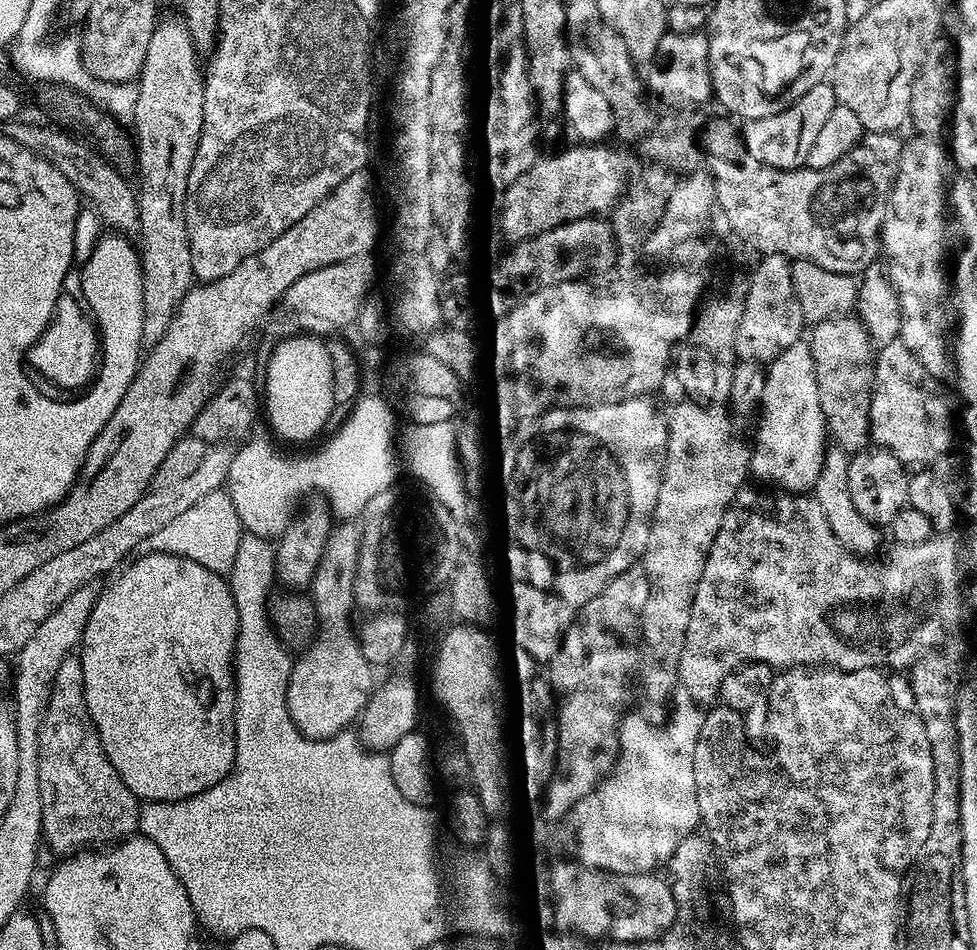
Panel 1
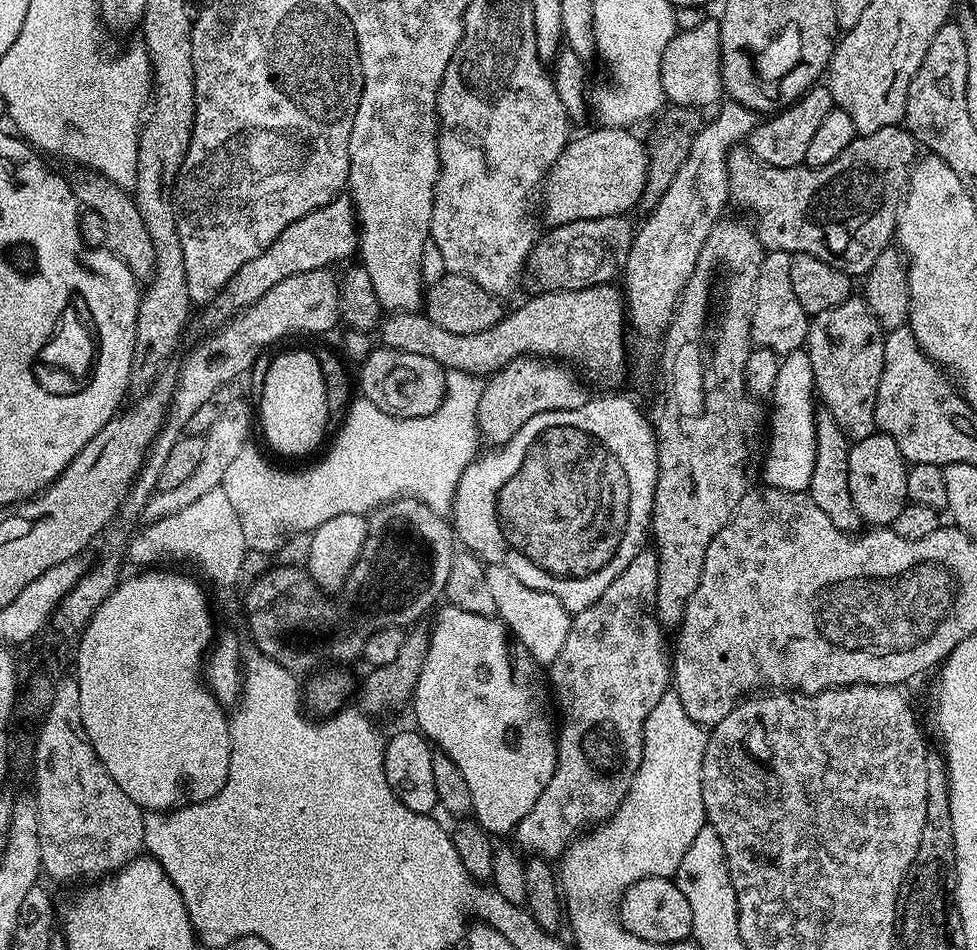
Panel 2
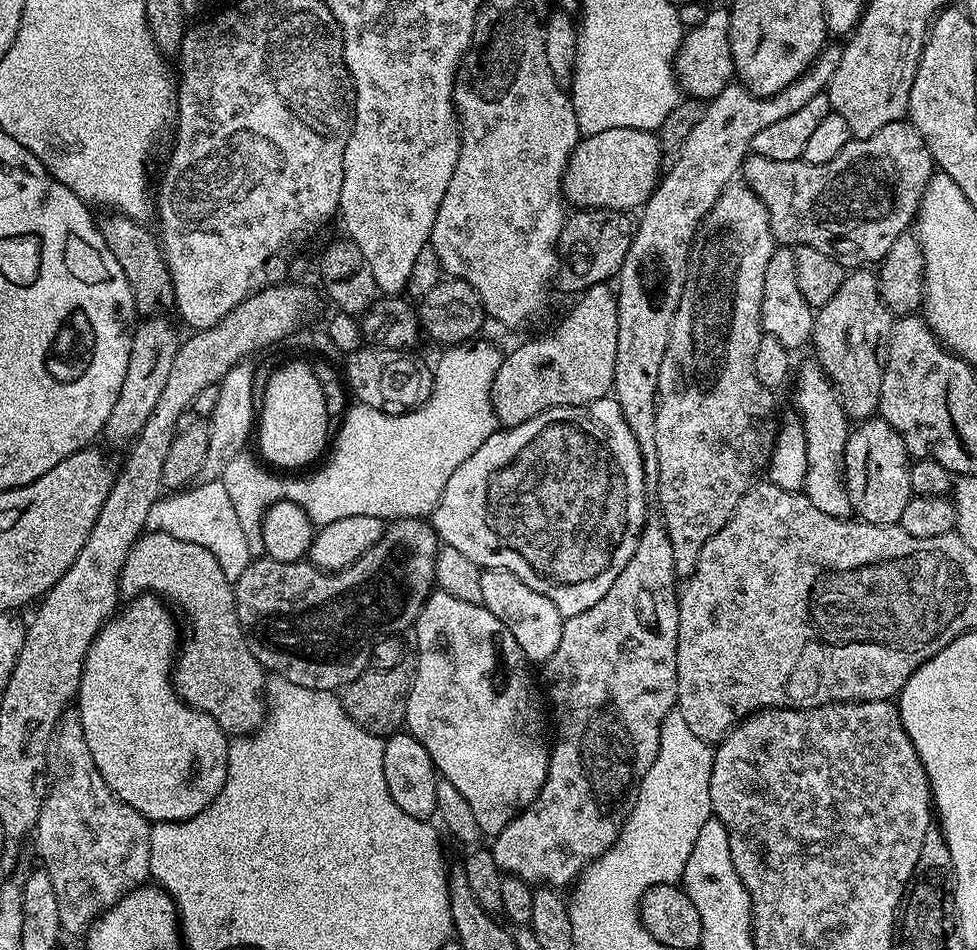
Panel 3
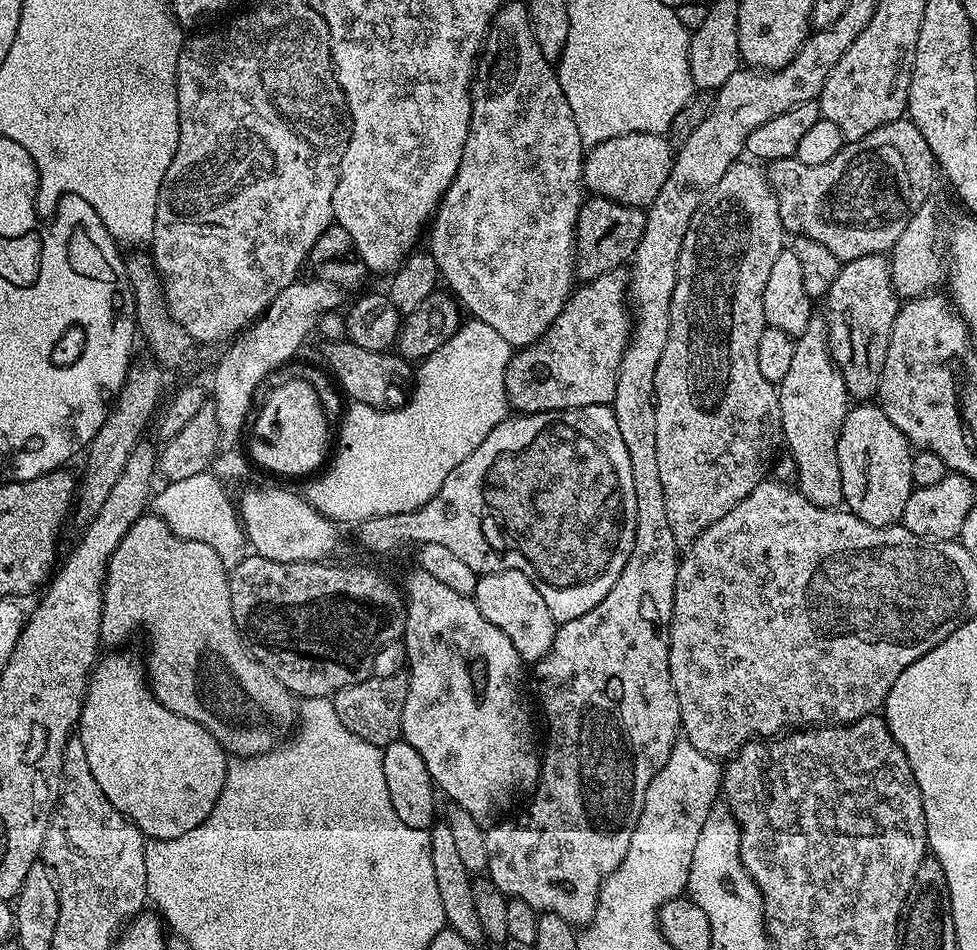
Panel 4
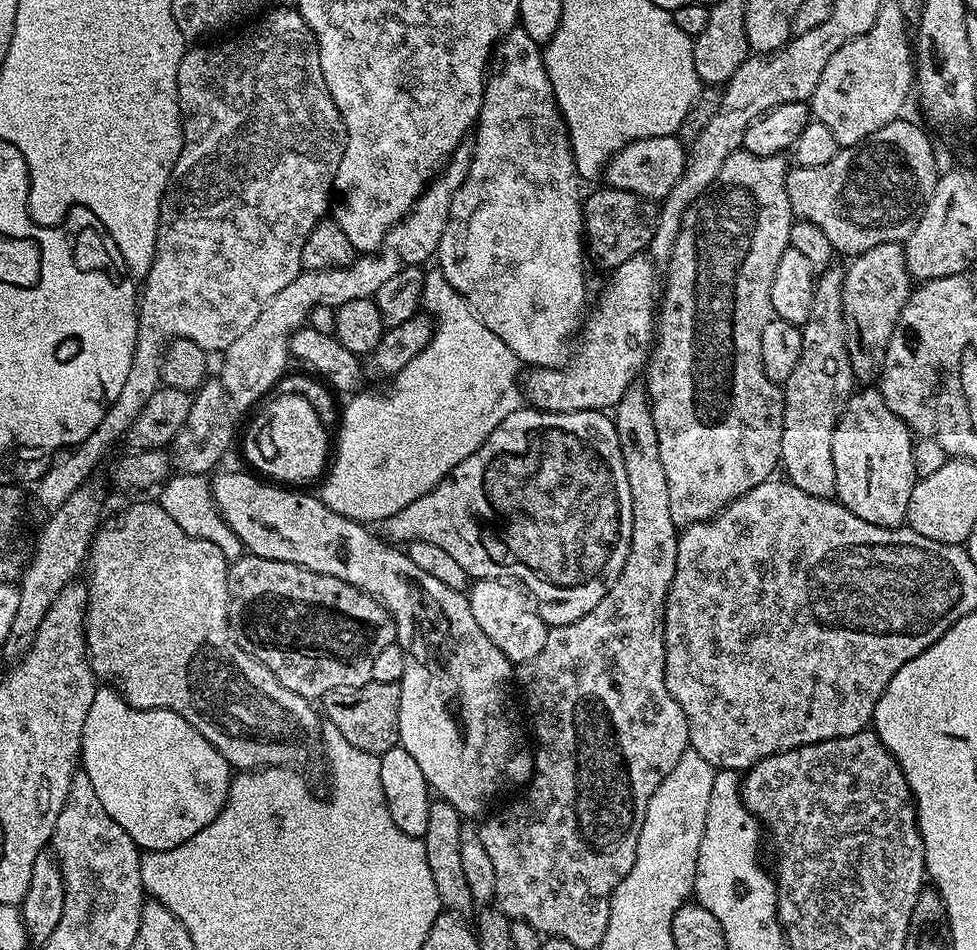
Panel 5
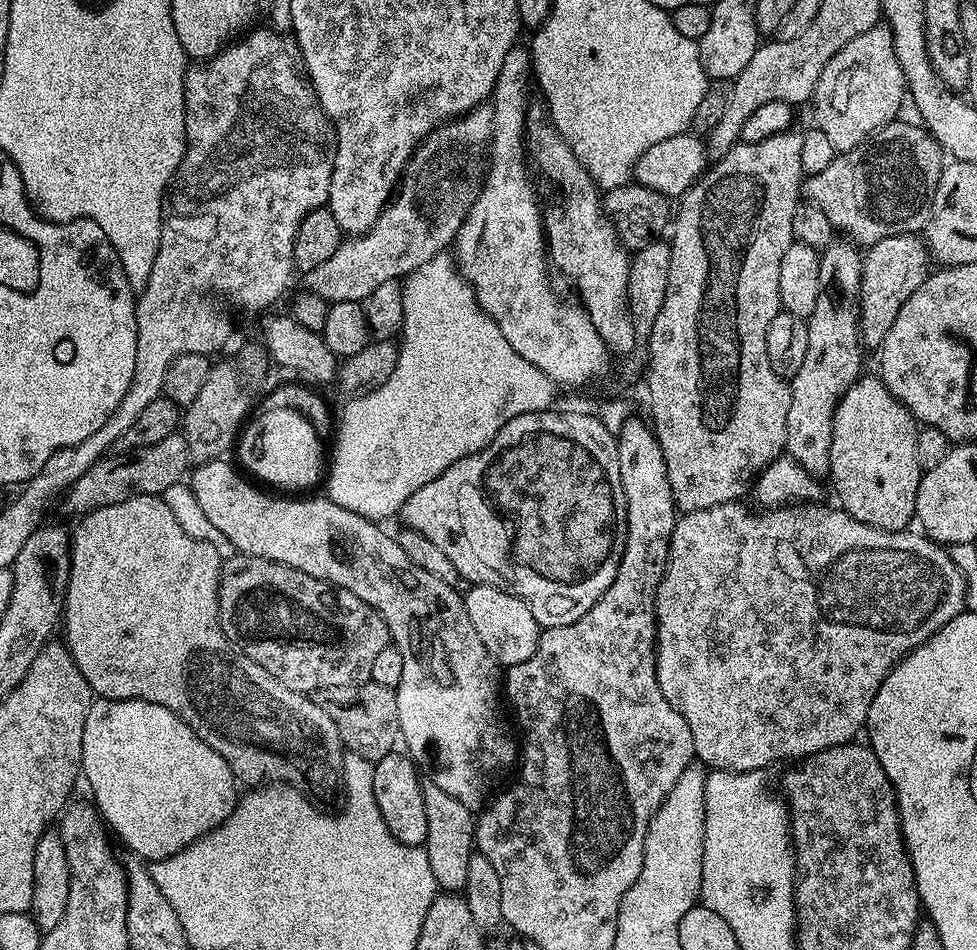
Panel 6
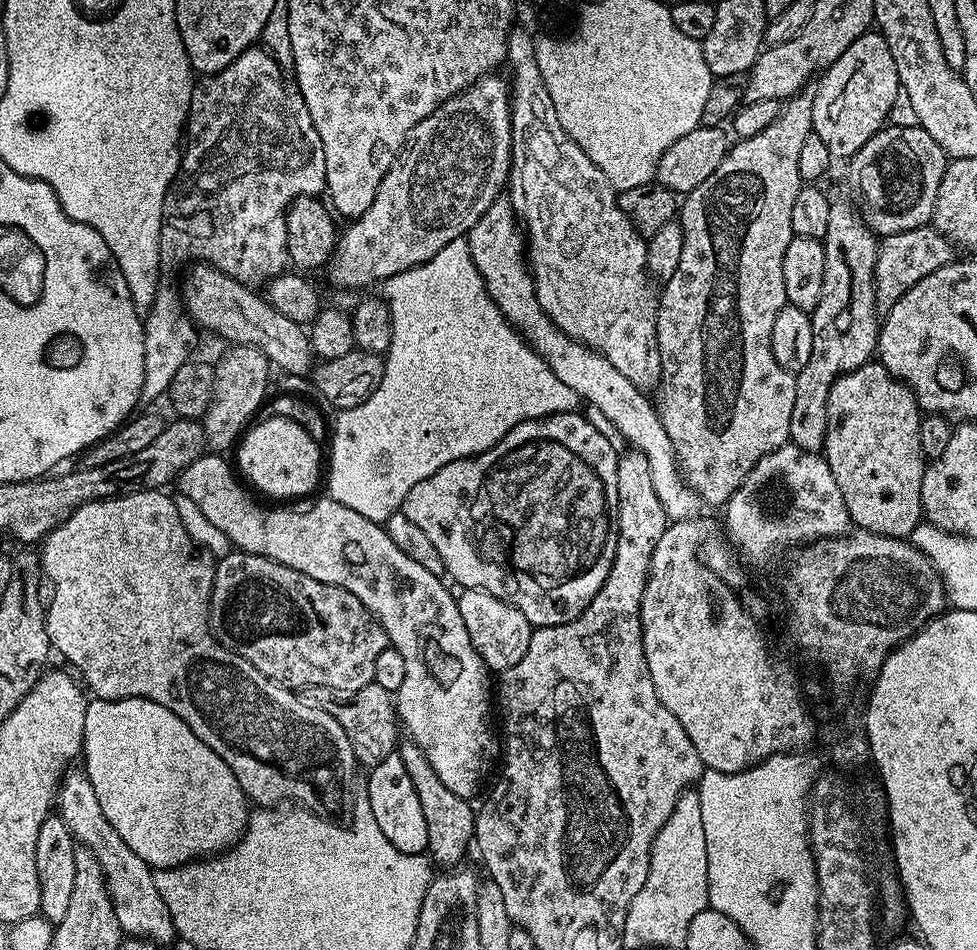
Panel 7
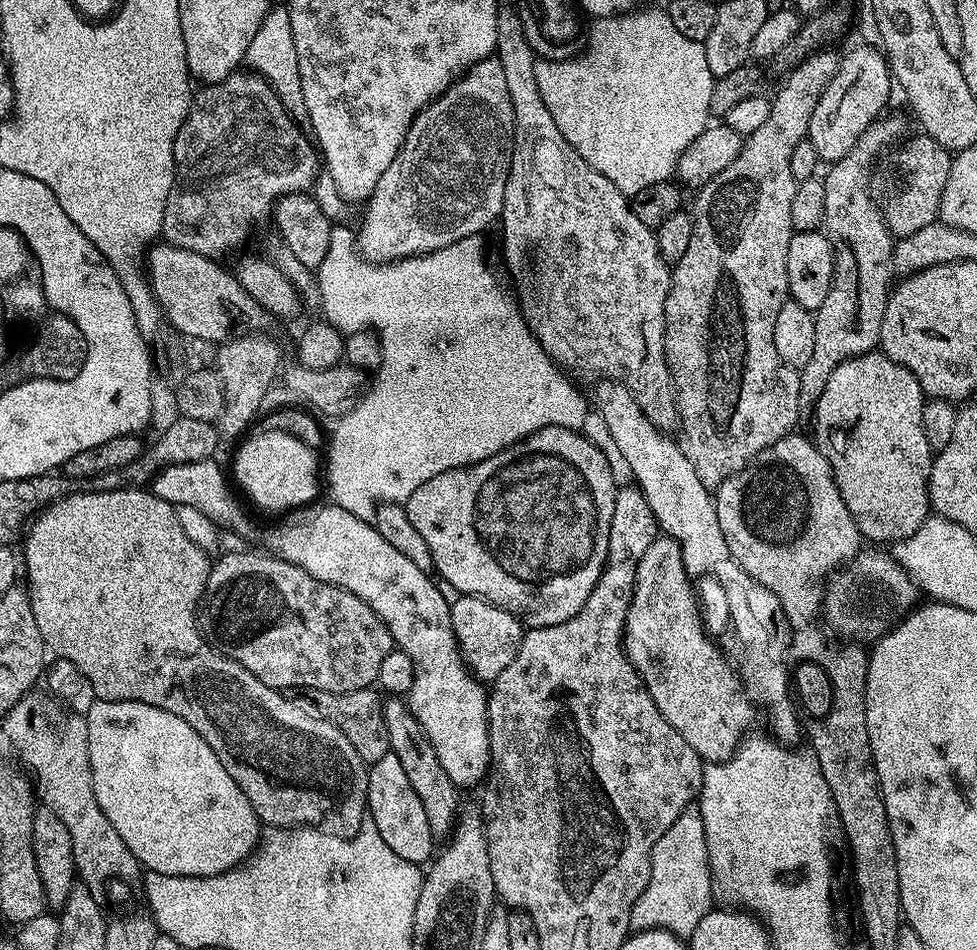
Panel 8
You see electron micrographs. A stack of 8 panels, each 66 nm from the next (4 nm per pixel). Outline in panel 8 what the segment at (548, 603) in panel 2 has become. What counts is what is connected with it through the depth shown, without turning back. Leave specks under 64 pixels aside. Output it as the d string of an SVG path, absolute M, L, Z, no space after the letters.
M457 595L451 601L452 629L460 647L460 657L468 665L468 671L481 682L491 682L514 662L518 646L522 642L526 628L514 614L494 606L480 596Z

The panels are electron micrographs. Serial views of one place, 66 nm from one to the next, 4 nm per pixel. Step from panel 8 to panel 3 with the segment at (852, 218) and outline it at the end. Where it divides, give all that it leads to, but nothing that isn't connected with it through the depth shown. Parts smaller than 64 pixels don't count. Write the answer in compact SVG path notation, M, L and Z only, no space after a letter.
M808 358L799 368L800 365L794 372L796 408L800 411L798 419L806 434L806 478L802 491L810 498L810 502L814 502L814 506L818 506L818 510L822 510L822 514L847 520L853 515L852 502L844 481L844 459L850 421L836 388L815 359Z

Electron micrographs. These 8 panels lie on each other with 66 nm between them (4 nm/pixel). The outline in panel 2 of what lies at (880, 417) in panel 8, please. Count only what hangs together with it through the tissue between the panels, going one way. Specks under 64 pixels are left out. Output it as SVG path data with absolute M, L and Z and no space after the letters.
M877 430L870 438L855 441L848 450L848 481L850 498L858 510L861 521L868 526L891 526L894 518L910 502L906 490L909 465L906 463L894 438Z

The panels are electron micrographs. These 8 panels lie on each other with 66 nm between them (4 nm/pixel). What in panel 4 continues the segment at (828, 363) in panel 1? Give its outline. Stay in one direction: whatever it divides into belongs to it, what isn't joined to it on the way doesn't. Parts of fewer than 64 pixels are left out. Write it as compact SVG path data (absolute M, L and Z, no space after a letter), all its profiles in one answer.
M863 256L841 263L838 278L834 278L834 286L830 286L826 297L828 312L828 349L832 351L832 360L842 374L842 382L846 382L849 397L856 402L868 402L879 393L882 382L882 366L886 366L886 350L890 346L890 330L894 326L894 318L902 303L901 297L892 288L888 256Z

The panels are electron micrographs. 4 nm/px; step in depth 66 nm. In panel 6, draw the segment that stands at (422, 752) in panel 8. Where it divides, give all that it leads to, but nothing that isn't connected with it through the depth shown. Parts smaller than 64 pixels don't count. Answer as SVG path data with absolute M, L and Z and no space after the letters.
M431 782L423 785L426 806L426 842L422 845L430 858L430 870L434 870L437 889L448 894L463 893L470 858L476 848L477 817L473 809L462 806L458 798L453 798L442 790L442 786Z

